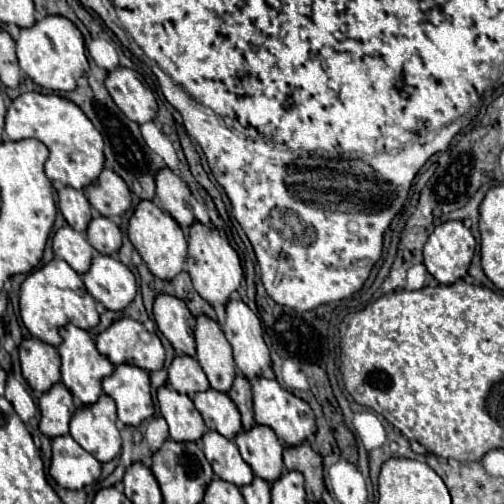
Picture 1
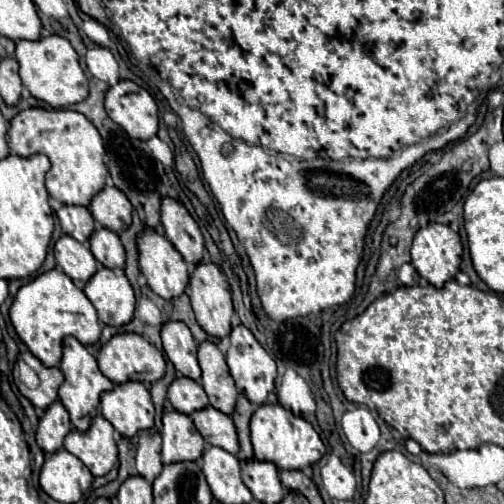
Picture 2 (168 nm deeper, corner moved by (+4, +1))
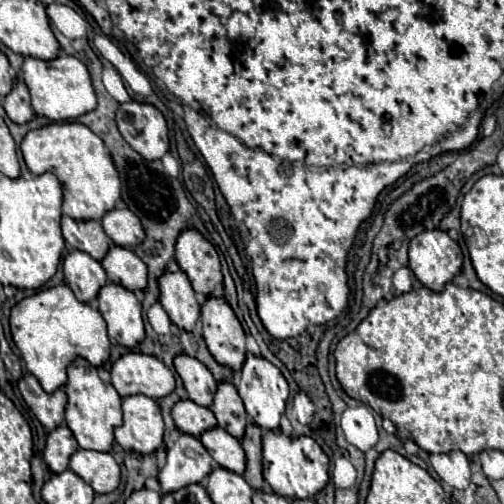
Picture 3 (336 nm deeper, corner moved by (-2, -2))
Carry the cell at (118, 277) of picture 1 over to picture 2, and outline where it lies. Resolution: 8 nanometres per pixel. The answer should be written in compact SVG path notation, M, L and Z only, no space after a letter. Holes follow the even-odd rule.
M102 268L86 284L84 294L108 326L124 326L134 318L134 290L122 270Z

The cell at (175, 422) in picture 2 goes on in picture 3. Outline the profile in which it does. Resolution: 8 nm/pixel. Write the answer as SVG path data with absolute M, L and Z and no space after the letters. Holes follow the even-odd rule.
M182 433L168 449L166 465L158 473L162 493L172 493L184 485L204 481L212 467L212 457L210 453L206 453L202 441L198 437Z

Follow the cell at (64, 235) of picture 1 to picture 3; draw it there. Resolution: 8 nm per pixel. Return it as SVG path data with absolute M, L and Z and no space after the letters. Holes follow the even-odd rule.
M72 251L64 257L64 279L74 295L84 303L96 299L100 287L108 281L100 261L94 261L94 257L82 251Z

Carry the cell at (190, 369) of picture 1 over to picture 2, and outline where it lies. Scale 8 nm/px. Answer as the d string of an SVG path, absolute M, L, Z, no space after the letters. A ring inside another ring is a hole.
M180 376L168 388L168 402L174 410L190 416L192 412L208 406L208 396L204 394L204 390L198 382L192 382L190 378Z

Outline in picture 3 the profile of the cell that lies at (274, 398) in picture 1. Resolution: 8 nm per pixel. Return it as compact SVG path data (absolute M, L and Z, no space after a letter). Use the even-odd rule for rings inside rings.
M270 429L262 435L262 451L264 479L268 487L278 495L284 495L288 499L310 499L328 483L330 459L312 437L288 437L280 429Z

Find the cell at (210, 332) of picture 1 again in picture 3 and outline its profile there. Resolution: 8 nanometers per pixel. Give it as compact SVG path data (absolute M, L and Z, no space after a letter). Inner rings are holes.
M220 381L218 389L214 393L214 401L210 405L212 413L218 419L218 425L226 429L234 437L242 437L244 427L250 421L250 415L246 413L246 407L242 405L242 399L238 397L238 391L234 383L230 381Z

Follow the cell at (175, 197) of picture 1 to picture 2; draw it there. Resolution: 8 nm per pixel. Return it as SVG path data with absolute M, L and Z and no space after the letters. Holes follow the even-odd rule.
M164 198L162 202L162 226L166 238L172 242L172 246L182 254L184 262L190 266L196 266L204 258L204 238L194 222L194 218L188 214L188 210L172 198Z

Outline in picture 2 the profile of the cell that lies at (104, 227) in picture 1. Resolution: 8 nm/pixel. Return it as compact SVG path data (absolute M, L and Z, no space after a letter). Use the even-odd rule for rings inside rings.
M98 228L96 234L90 238L90 250L94 258L106 268L124 268L126 266L126 252L116 232L108 228Z

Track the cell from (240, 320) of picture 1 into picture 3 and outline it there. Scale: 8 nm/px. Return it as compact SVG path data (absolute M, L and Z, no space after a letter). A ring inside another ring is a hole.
M248 353L246 361L242 365L242 371L240 371L238 393L244 401L244 407L246 407L248 415L252 417L252 421L258 427L262 427L264 431L280 427L280 417L286 409L286 399L288 399L288 383L284 379L282 371L276 365L272 365L268 359L264 359L260 355Z

